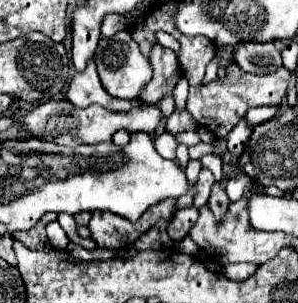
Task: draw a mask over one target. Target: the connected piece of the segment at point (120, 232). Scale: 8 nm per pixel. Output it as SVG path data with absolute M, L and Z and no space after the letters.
M173 198L151 206L151 210L147 210L147 214L139 218L139 222L131 222L111 212L93 212L93 218L89 222L91 238L99 248L121 250L131 246L141 234L145 234L161 218L171 218L175 212L177 212L177 200Z

